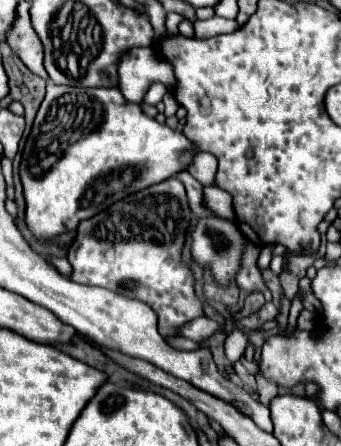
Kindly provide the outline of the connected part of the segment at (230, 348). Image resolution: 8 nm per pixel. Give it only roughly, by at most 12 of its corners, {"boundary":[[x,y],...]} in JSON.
{"boundary":[[233,330],[225,340],[225,356],[231,364],[243,356],[247,338]]}

